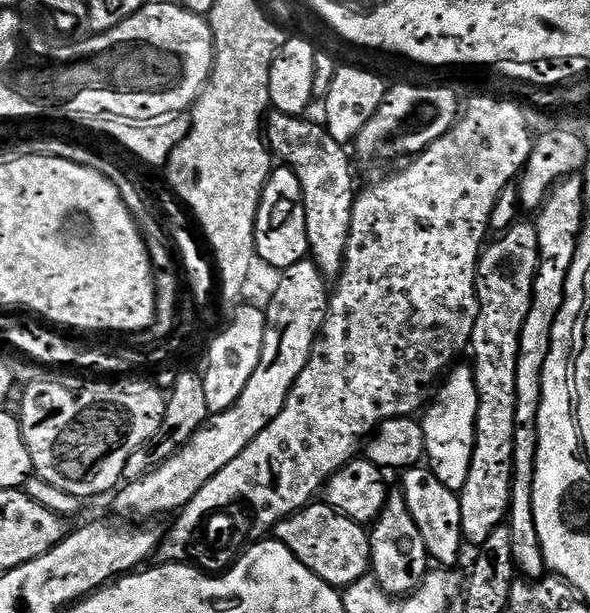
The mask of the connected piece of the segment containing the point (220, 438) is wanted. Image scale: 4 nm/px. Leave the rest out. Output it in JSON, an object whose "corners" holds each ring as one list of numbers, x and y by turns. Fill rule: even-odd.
{"corners":[[312,260,299,264,291,264,291,268,280,271,277,287,269,298,269,307,263,310,263,333,261,335,261,355,259,368,251,372,251,380,247,380,247,388,243,388,243,396,231,408,212,415,209,421,187,440,159,468,147,472,145,476,134,482,125,482,112,495,113,510,121,520,157,520,160,514,172,515,180,512,193,499,195,492,215,476,279,412,283,412,283,404,287,404,287,396,299,380,299,372,307,368,307,360,311,360,311,352,315,340,321,335,325,317,329,311,330,283]]}

